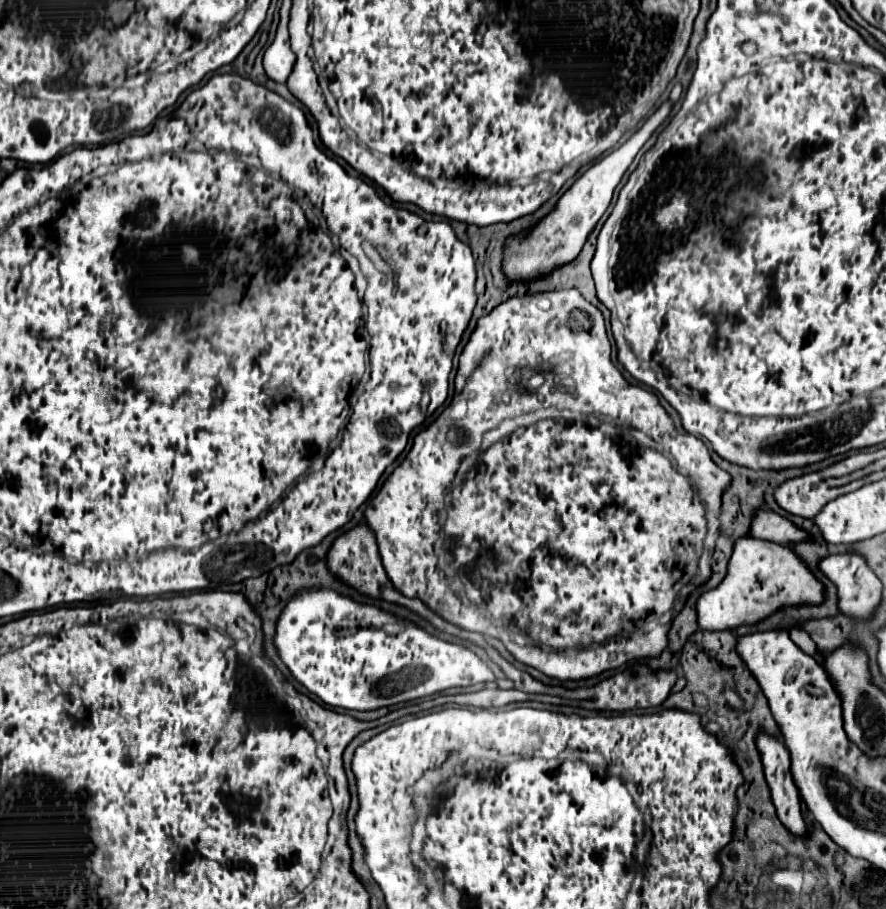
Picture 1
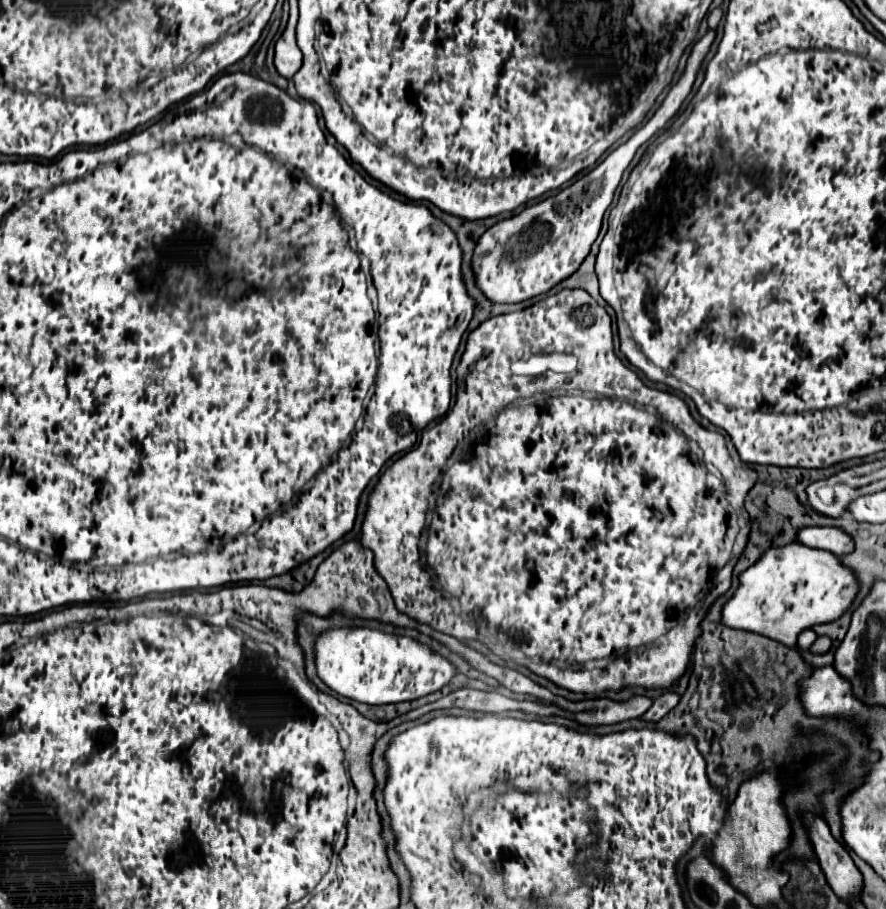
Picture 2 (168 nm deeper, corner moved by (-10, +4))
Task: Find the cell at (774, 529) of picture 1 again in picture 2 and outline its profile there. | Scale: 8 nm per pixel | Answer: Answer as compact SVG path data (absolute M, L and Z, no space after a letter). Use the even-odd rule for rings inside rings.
M806 527L798 533L798 541L814 549L826 549L838 557L854 551L852 537L836 527Z

